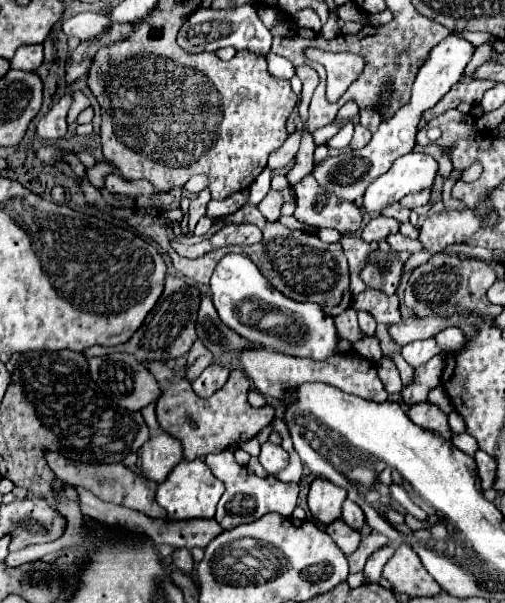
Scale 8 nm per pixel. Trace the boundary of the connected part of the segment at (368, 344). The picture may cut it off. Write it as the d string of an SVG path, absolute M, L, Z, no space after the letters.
M376 336L365 337L365 339L357 343L352 343L351 346L359 355L373 362L378 362L383 357L379 340Z

